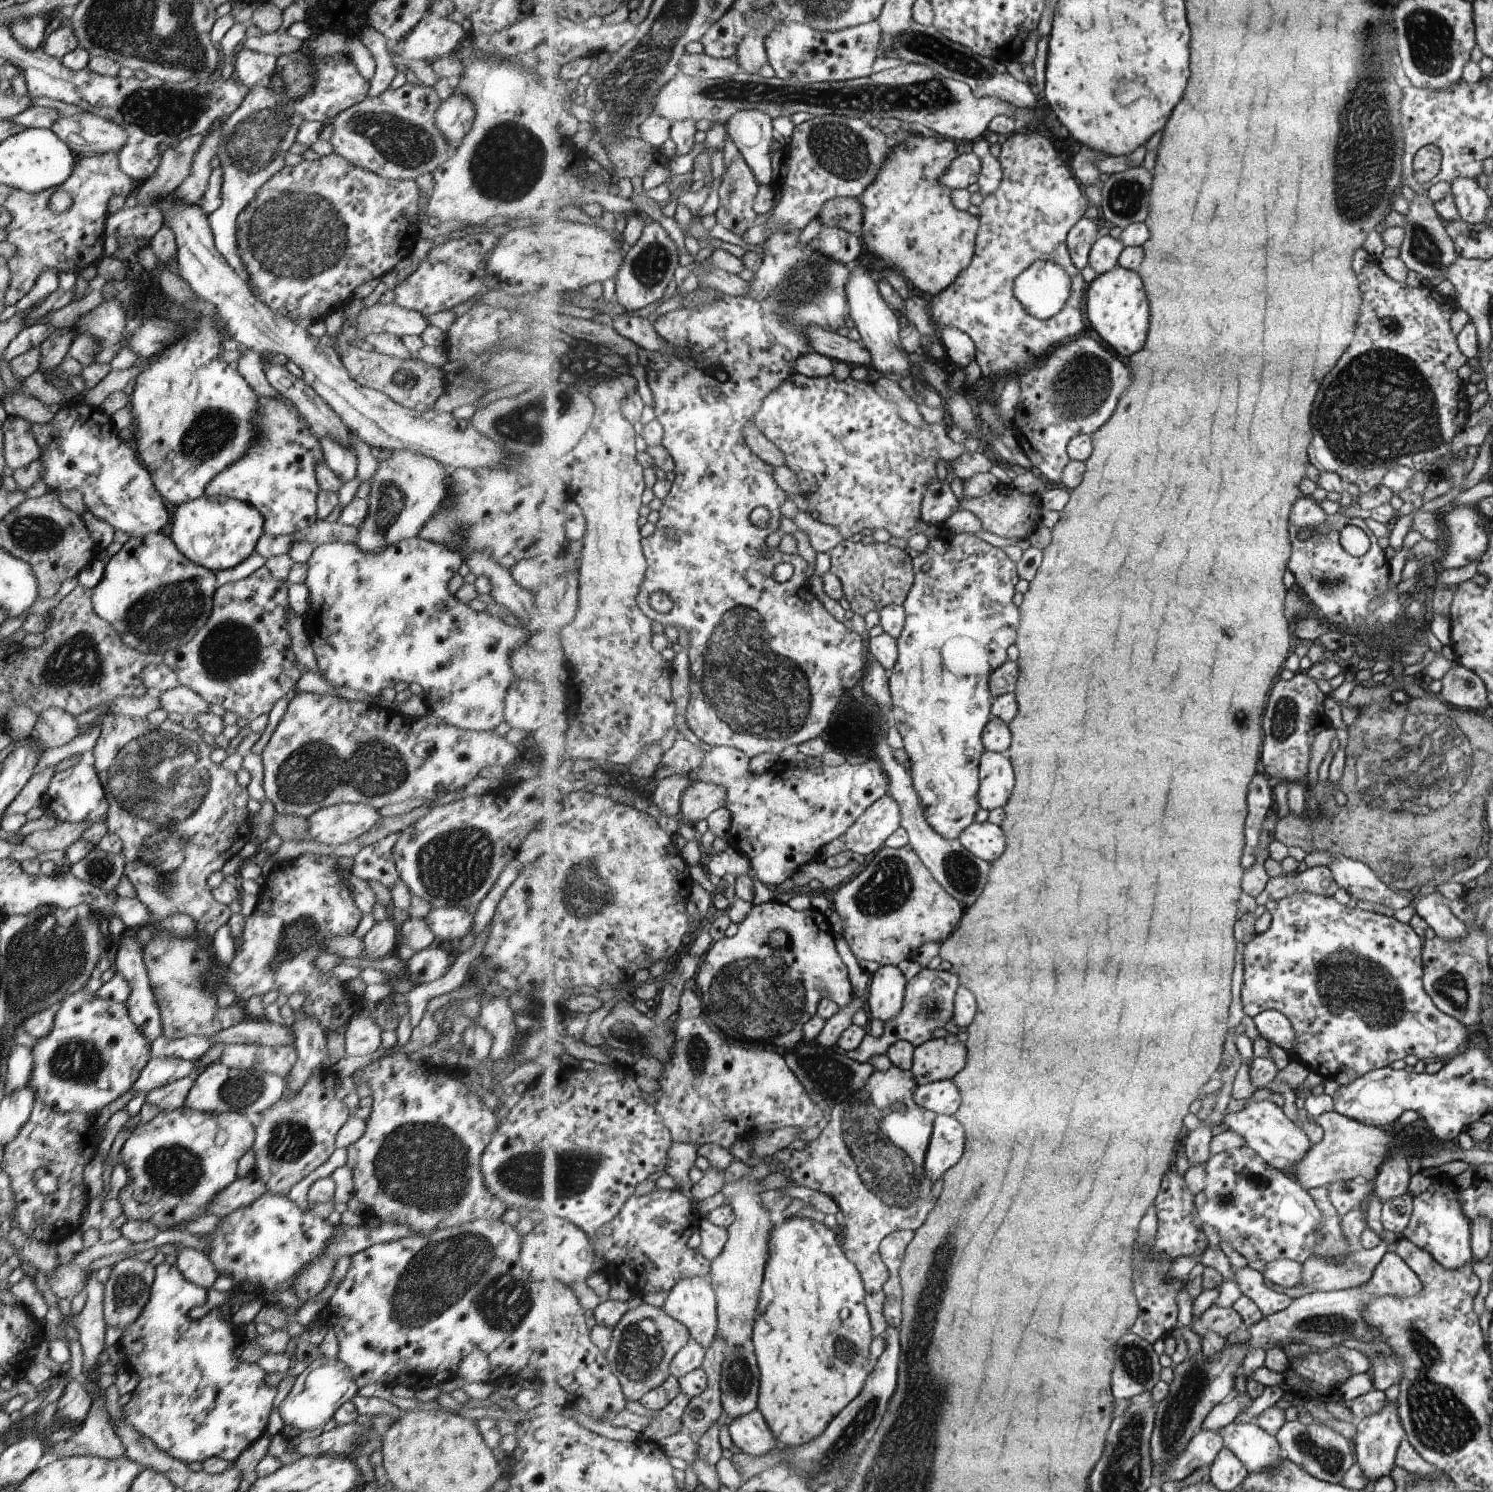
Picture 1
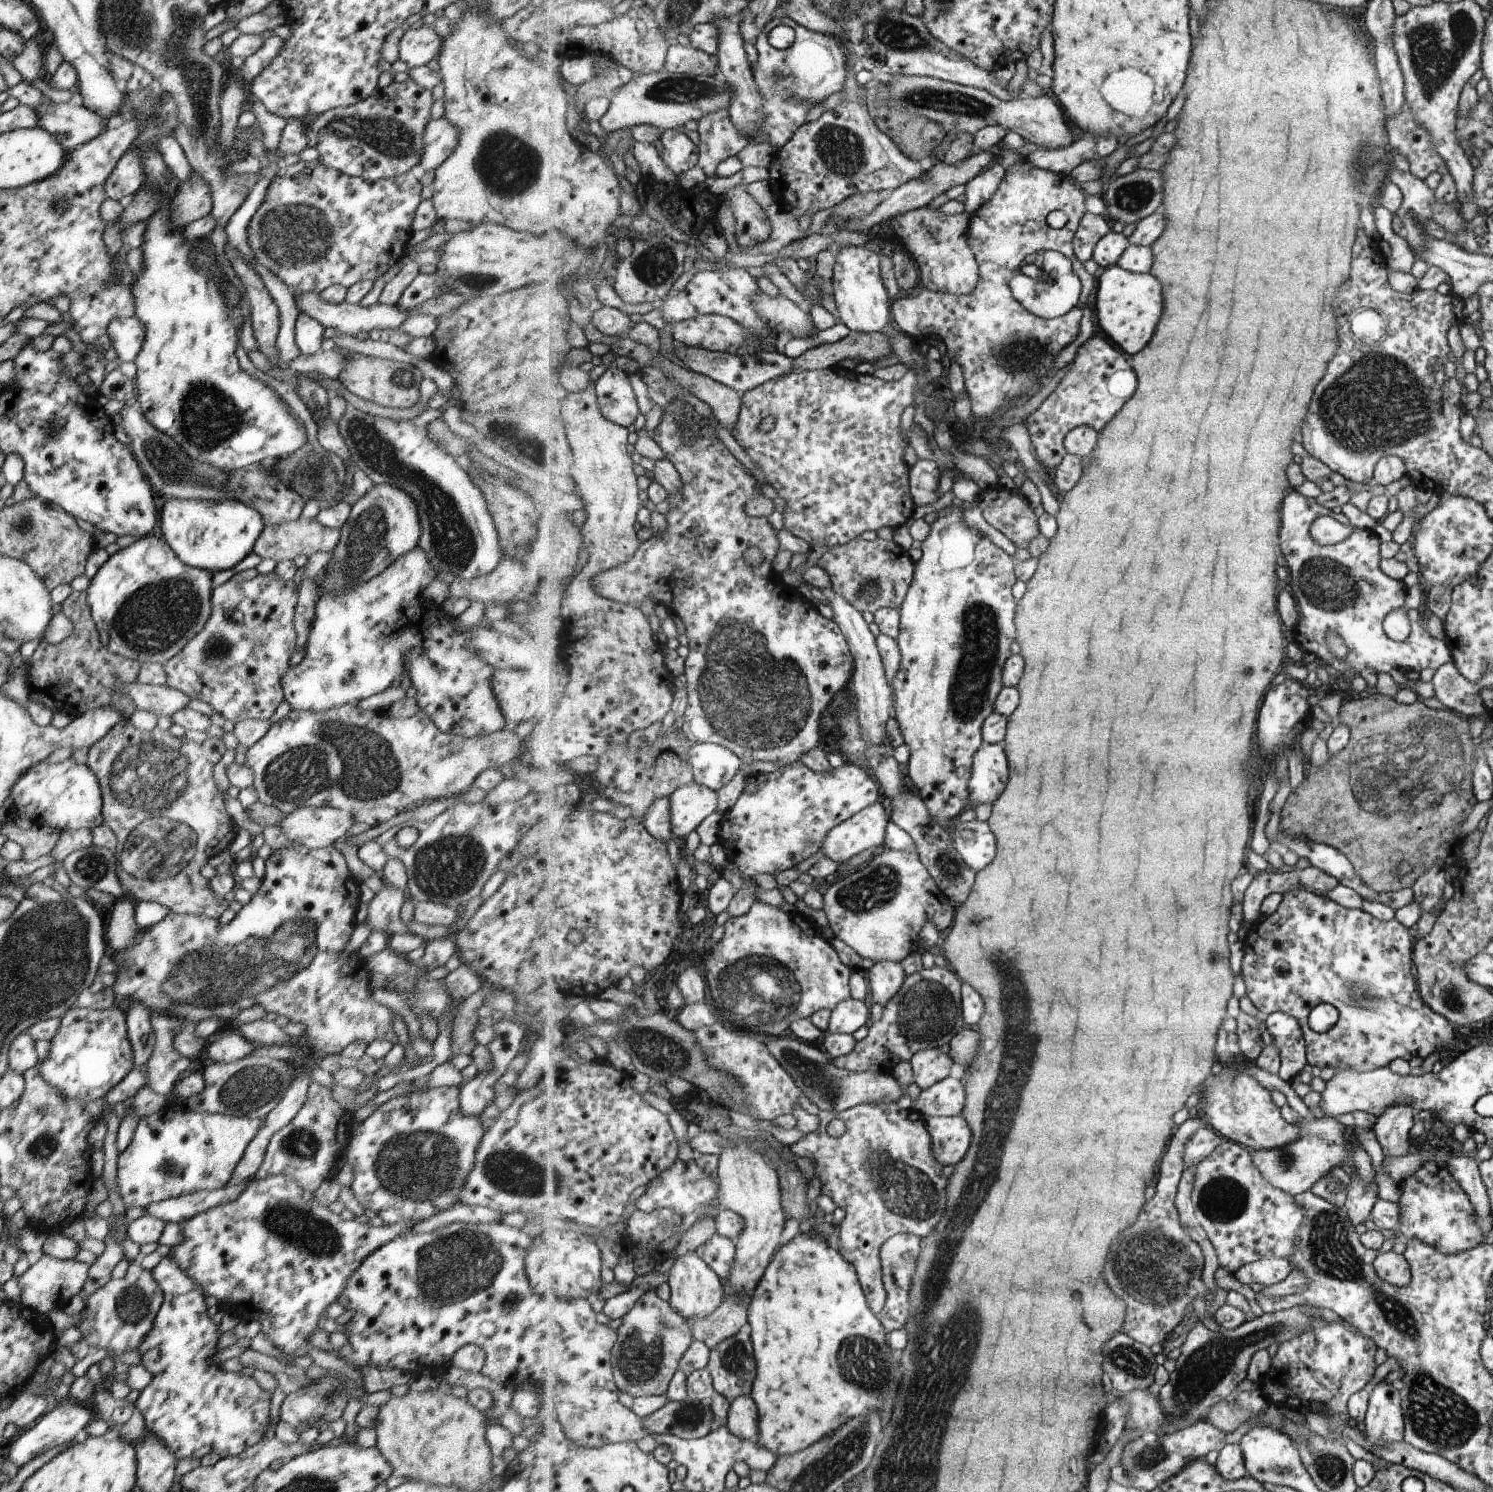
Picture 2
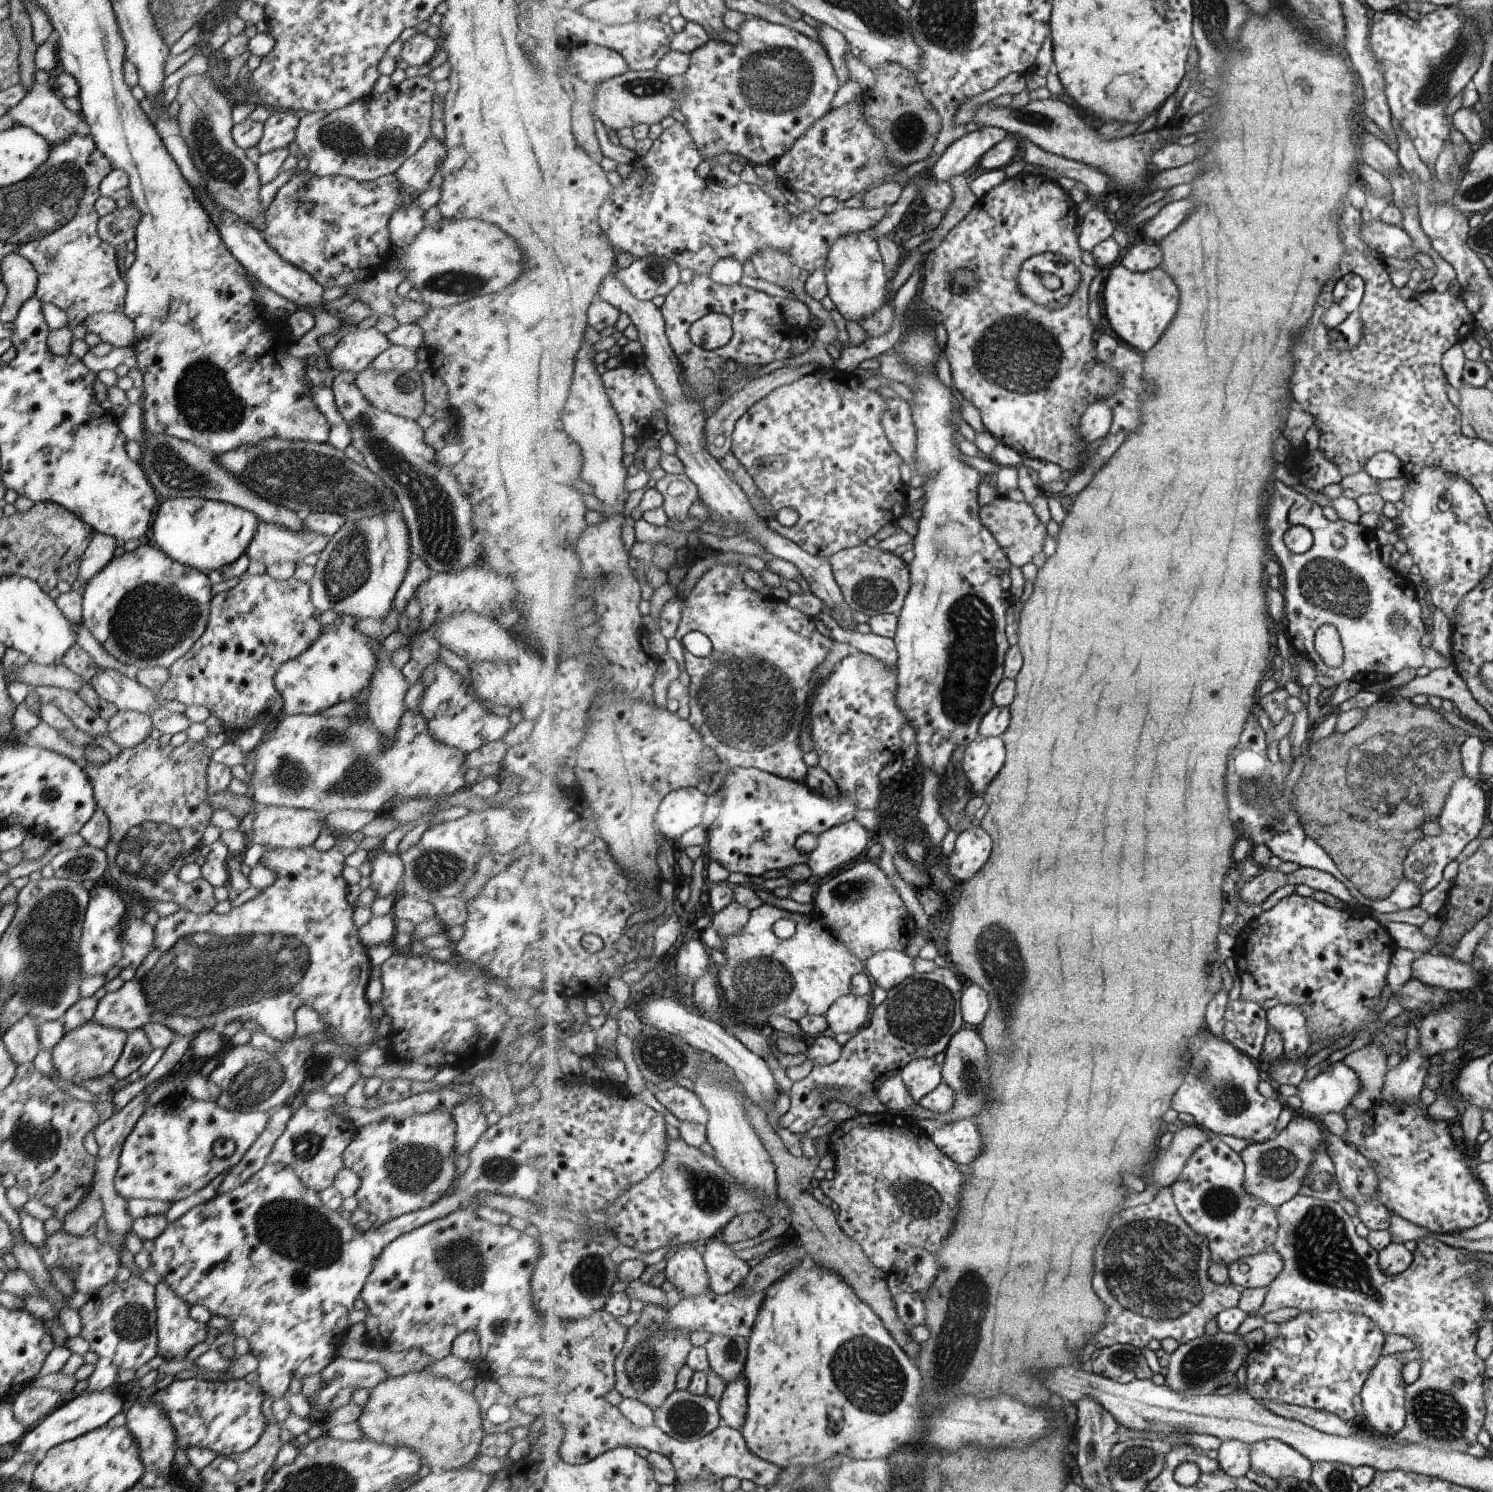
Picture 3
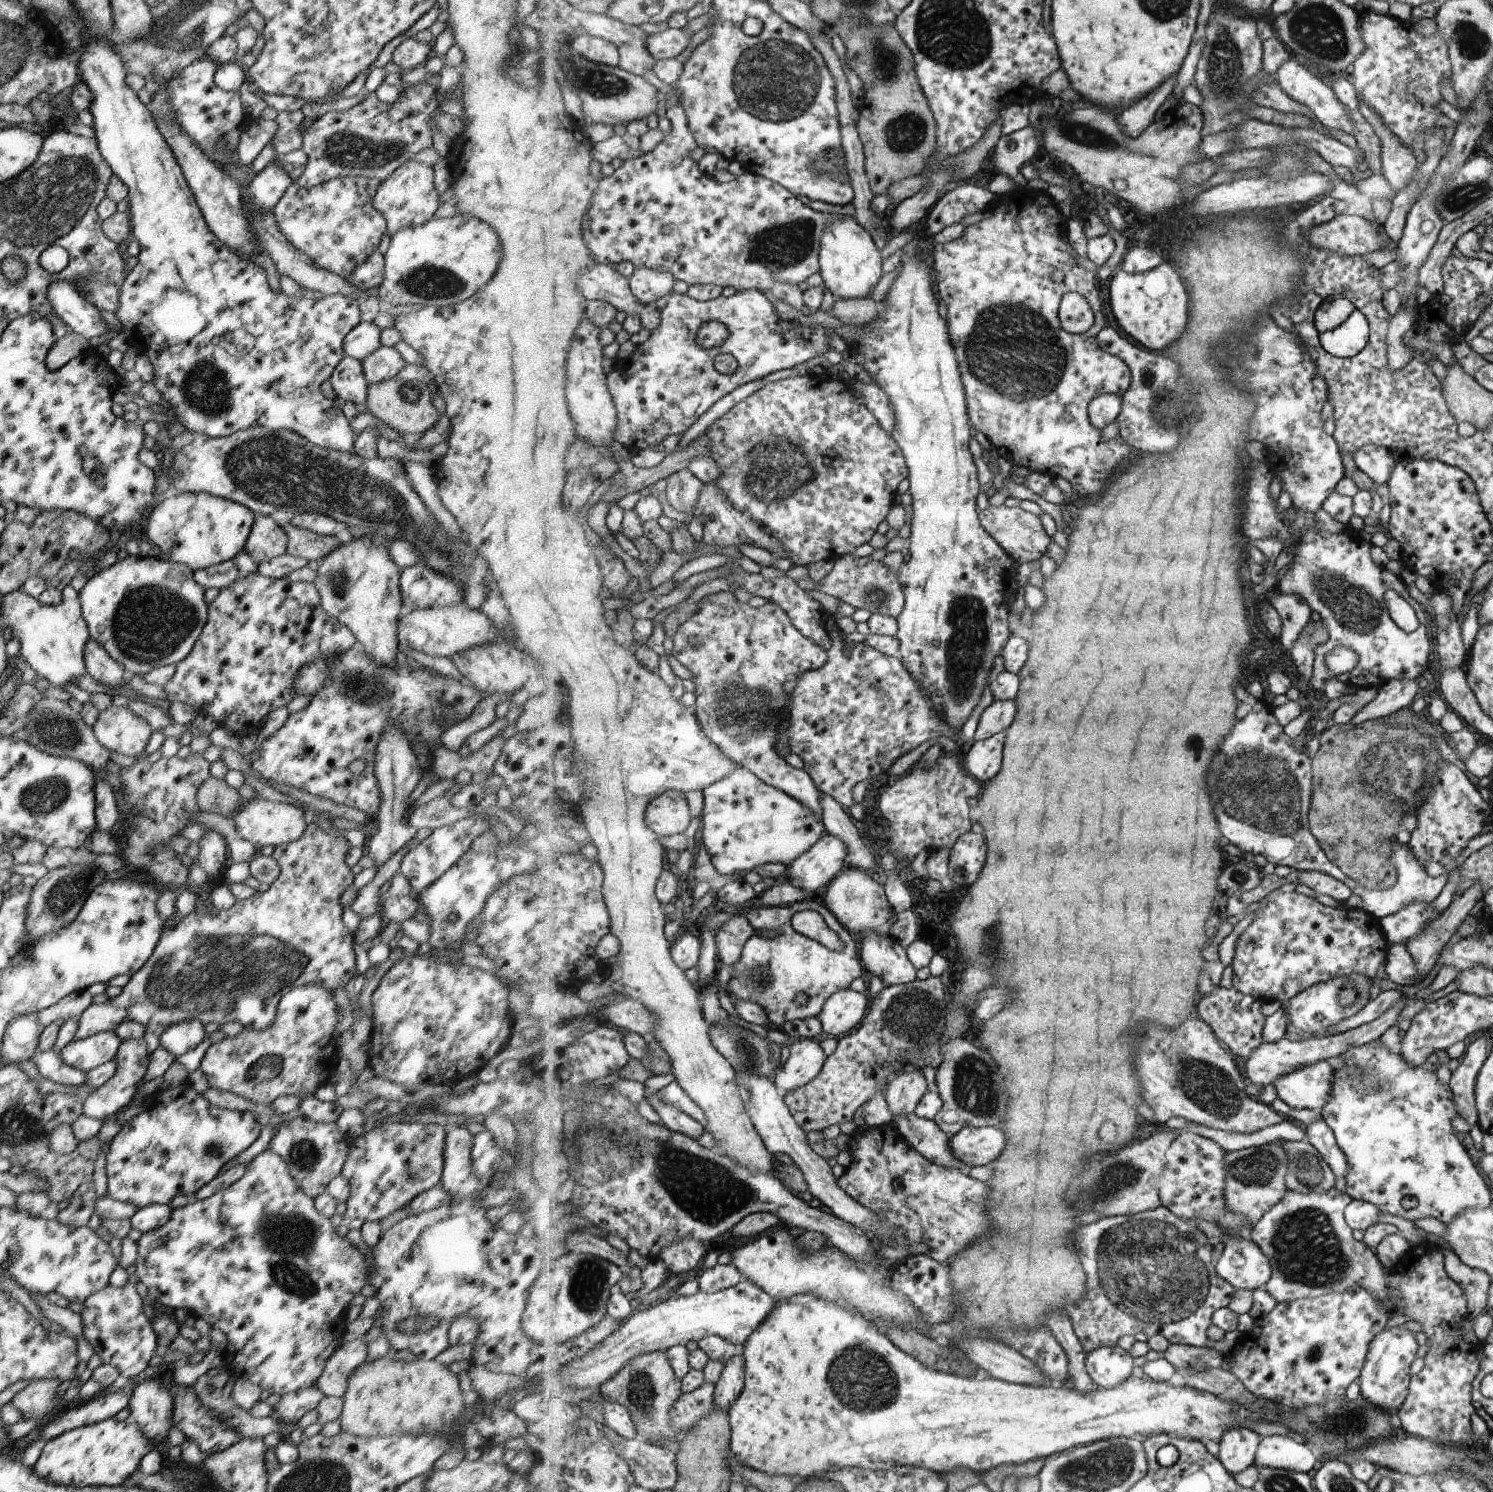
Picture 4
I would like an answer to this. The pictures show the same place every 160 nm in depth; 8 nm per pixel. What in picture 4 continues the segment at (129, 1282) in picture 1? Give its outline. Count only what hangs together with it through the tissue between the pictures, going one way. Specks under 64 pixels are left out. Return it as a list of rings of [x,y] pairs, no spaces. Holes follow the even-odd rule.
[[[127,1282],[121,1288],[107,1285],[90,1294],[82,1303],[83,1309],[79,1314],[82,1335],[103,1364],[109,1364],[118,1370],[120,1380],[137,1376],[157,1359],[157,1336],[147,1315],[143,1314],[143,1302],[135,1289],[135,1283]]]

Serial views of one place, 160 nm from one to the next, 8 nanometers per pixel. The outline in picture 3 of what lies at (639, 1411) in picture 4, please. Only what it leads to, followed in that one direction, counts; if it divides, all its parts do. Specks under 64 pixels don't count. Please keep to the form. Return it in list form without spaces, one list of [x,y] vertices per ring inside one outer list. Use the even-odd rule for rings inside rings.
[[[645,1303],[640,1308],[637,1321],[629,1328],[628,1340],[616,1360],[616,1390],[623,1398],[639,1399],[654,1410],[676,1390],[680,1370],[688,1364],[689,1353],[694,1349],[693,1334],[681,1331],[670,1333],[657,1330],[668,1321],[669,1309],[654,1303]]]

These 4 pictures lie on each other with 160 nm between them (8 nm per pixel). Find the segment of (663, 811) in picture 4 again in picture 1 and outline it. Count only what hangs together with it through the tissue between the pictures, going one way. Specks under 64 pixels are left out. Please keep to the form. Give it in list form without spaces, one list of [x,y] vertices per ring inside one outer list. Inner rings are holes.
[[[693,782],[684,792],[681,814],[687,825],[694,826],[724,806],[727,806],[727,788],[707,782]]]

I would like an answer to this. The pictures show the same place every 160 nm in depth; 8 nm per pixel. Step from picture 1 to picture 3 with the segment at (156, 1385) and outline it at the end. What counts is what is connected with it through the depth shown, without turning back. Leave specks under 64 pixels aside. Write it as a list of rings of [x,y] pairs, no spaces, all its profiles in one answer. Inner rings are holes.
[[[162,1278],[154,1287],[157,1355],[166,1361],[184,1358],[187,1350],[205,1340],[206,1323],[189,1317],[191,1305],[175,1294]],[[197,1377],[172,1381],[148,1397],[137,1400],[158,1405],[170,1422],[176,1438],[176,1447],[187,1450],[200,1448],[212,1450],[222,1457],[245,1452],[251,1448],[264,1431],[266,1420],[261,1413],[263,1392],[243,1377],[226,1381],[208,1381]]]

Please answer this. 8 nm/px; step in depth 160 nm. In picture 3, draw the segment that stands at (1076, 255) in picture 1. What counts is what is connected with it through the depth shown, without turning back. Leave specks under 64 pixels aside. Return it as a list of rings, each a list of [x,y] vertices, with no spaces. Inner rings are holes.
[[[1102,209],[1089,211],[1079,222],[1079,242],[1082,250],[1092,252],[1092,250],[1115,234],[1117,227],[1110,219],[1110,215]]]

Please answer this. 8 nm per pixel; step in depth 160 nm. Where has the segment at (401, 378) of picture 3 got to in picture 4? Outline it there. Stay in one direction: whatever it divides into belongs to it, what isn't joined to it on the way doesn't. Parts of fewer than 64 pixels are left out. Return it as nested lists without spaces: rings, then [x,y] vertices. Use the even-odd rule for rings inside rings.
[[[397,375],[366,385],[366,411],[401,435],[421,434],[437,420],[441,411],[436,398],[421,381],[400,380]]]

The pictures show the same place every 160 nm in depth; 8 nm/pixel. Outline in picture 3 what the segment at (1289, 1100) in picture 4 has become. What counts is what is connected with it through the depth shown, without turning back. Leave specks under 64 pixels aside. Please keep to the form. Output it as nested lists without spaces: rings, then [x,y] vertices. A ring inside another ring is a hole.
[[[1337,1062],[1309,1082],[1303,1081],[1297,1095],[1301,1102],[1300,1111],[1307,1116],[1319,1116],[1336,1112],[1343,1114],[1351,1100],[1363,1088],[1361,1077],[1354,1068]]]

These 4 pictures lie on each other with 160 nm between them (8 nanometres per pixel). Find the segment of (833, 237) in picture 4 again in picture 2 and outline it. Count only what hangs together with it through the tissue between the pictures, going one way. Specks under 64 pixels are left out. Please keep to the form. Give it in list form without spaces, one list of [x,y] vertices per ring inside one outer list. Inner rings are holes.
[[[868,244],[850,245],[839,250],[836,261],[830,287],[835,298],[837,315],[851,331],[884,333],[886,327],[894,324],[894,317],[893,299],[882,279],[880,254],[875,254]]]

